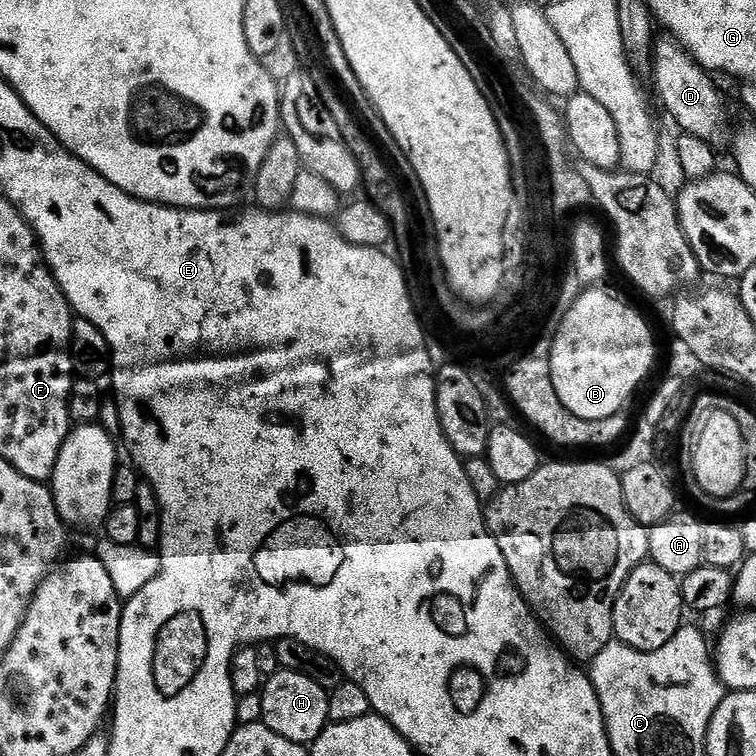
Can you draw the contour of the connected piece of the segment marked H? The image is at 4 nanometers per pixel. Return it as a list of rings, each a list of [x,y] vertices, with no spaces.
[[[281,668],[273,676],[267,677],[259,689],[262,698],[261,721],[274,730],[274,734],[282,734],[282,738],[290,738],[290,742],[295,744],[310,746],[330,723],[328,693],[325,688],[318,686],[318,682],[306,678],[306,674]]]

